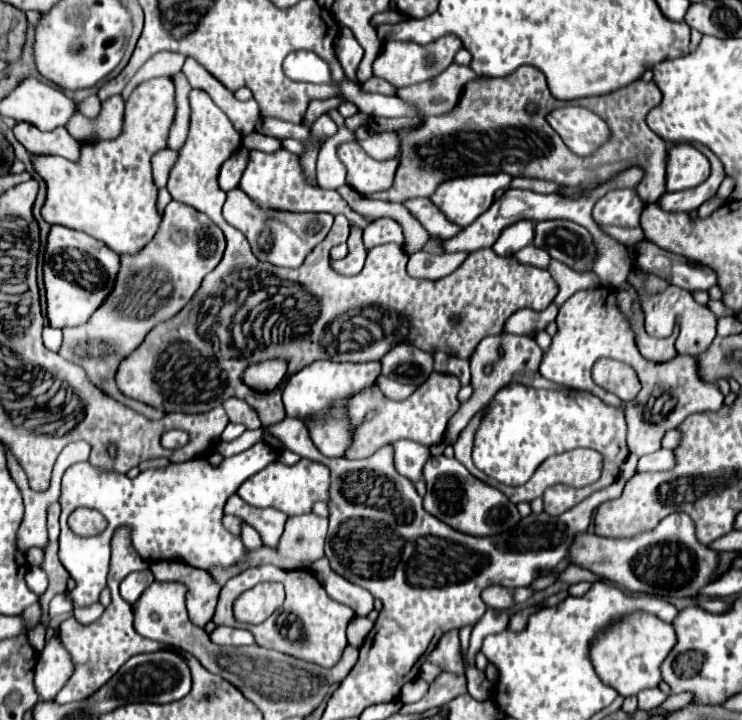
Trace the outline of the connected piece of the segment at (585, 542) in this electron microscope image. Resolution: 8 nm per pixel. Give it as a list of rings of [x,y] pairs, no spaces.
[[[685,513],[667,515],[653,531],[645,531],[627,539],[609,539],[591,533],[577,535],[569,549],[571,561],[587,567],[605,581],[617,583],[629,593],[647,593],[655,597],[687,597],[701,593],[721,559],[721,551],[703,545],[695,535],[695,523]]]

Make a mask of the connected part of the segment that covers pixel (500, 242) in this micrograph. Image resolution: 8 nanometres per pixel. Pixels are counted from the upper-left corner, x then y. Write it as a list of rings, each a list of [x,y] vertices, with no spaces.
[[[521,219],[521,221],[517,221],[517,223],[503,229],[501,237],[493,245],[493,251],[497,255],[513,255],[513,253],[517,253],[523,247],[533,243],[533,231],[535,231],[535,223],[531,219]]]

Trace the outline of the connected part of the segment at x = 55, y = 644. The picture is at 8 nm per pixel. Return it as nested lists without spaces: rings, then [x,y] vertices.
[[[59,635],[45,645],[35,665],[35,691],[41,701],[53,701],[73,673],[71,659],[59,643]]]

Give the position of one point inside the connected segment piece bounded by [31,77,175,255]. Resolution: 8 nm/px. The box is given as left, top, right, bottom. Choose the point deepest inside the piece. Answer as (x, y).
(110, 195)

